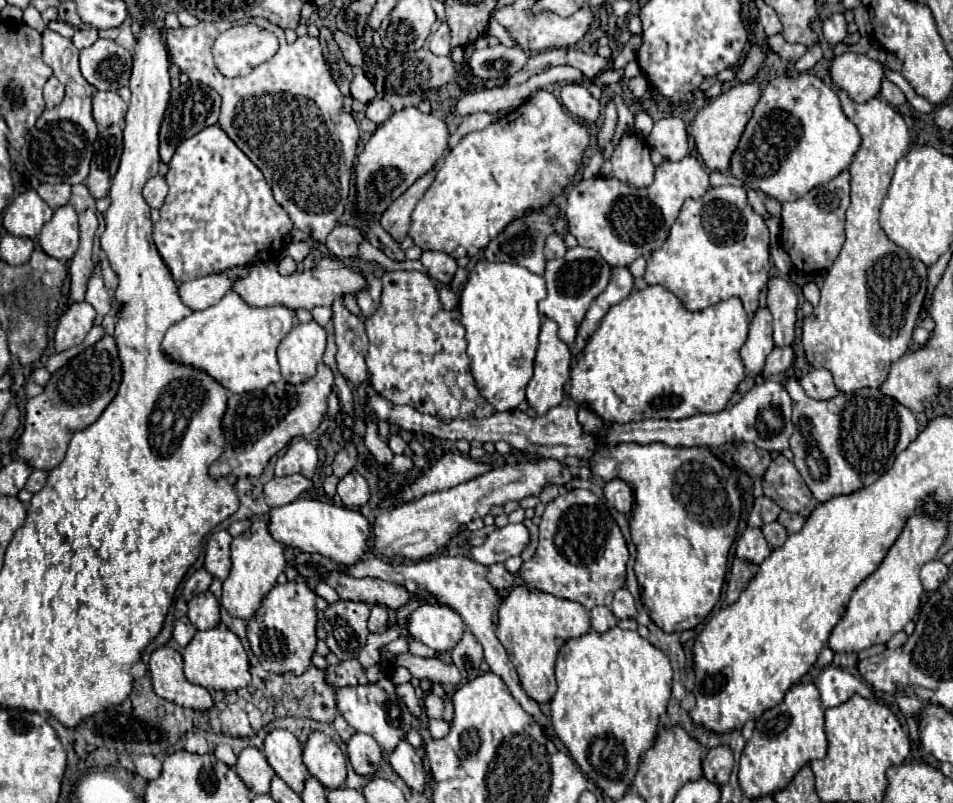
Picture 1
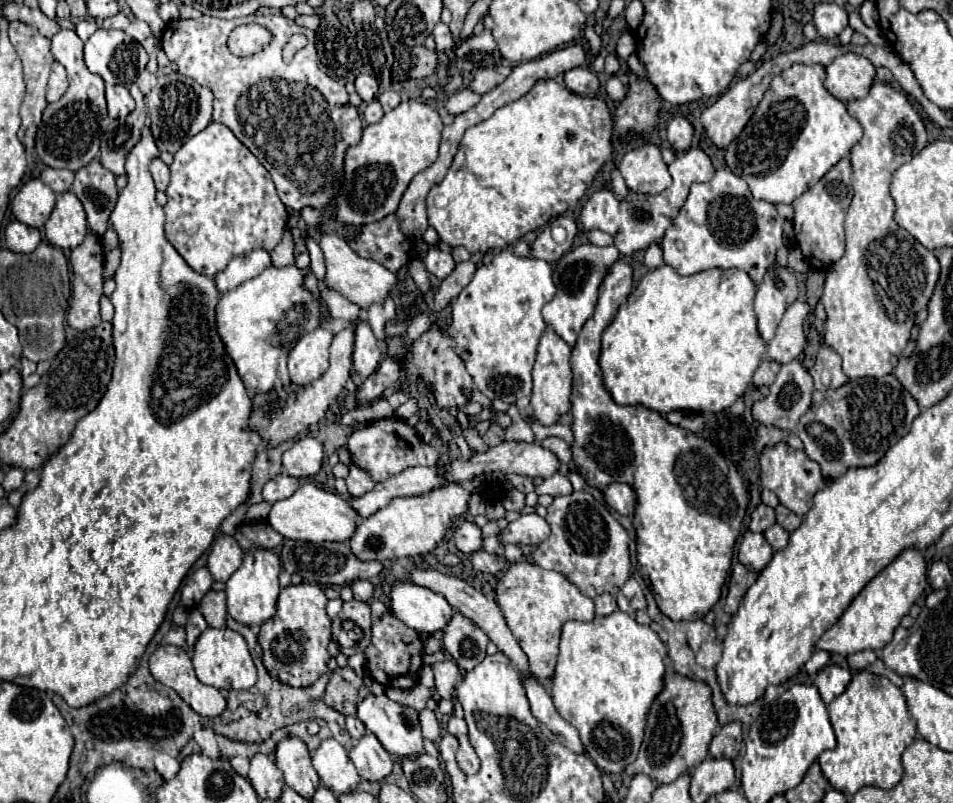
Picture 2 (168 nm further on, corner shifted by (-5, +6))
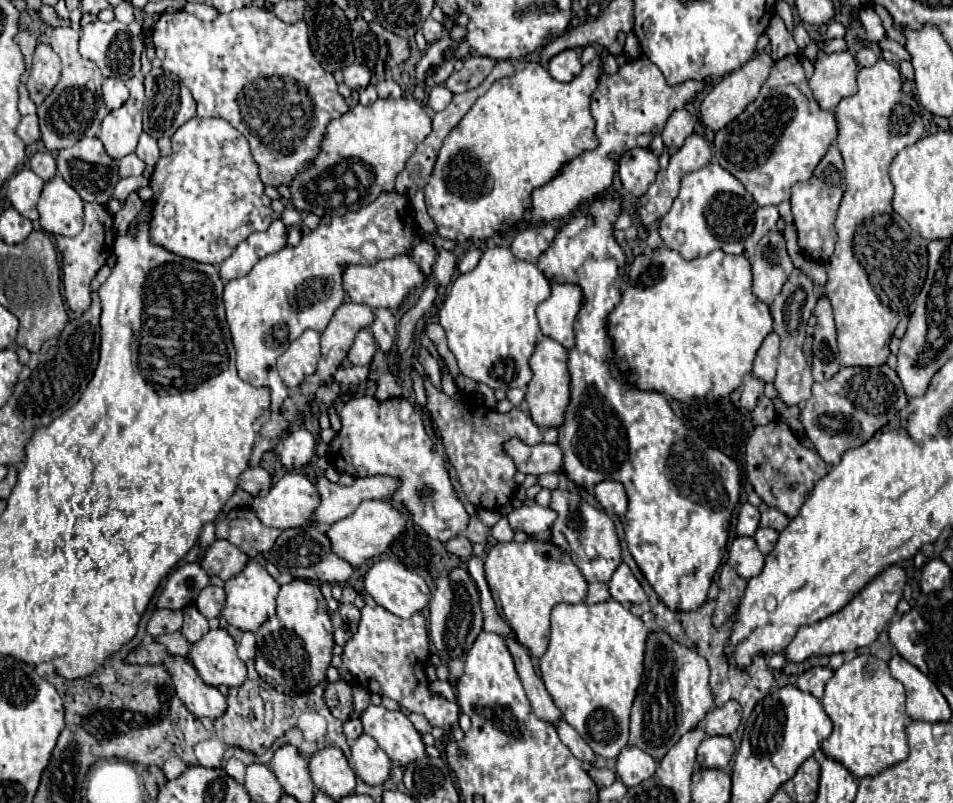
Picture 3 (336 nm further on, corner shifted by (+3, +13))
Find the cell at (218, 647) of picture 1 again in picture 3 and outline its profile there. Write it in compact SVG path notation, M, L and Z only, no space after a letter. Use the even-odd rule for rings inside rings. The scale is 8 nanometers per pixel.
M224 628L208 630L192 644L188 658L200 678L210 686L240 686L246 680L246 664L236 654L236 644Z

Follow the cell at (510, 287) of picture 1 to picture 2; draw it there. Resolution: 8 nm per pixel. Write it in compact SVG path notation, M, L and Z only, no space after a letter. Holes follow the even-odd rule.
M502 249L494 253L488 265L476 269L472 281L452 303L452 323L448 325L448 335L456 343L456 355L460 355L466 363L466 371L474 379L474 387L488 399L516 403L520 397L528 397L532 393L530 371L536 359L538 341L546 329L540 311L554 297L554 293L556 287L552 283L552 269L546 261L536 257L518 257L510 249Z

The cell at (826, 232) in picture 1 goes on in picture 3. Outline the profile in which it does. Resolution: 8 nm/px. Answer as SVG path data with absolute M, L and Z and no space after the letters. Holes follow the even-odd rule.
M832 144L826 152L826 156L820 160L816 166L816 174L804 184L794 184L792 186L792 216L794 216L794 226L798 230L798 246L814 260L814 262L826 262L832 252L834 252L834 242L836 242L836 232L834 232L834 220L836 212L842 200L842 194L846 190L844 184L844 160L836 144Z

